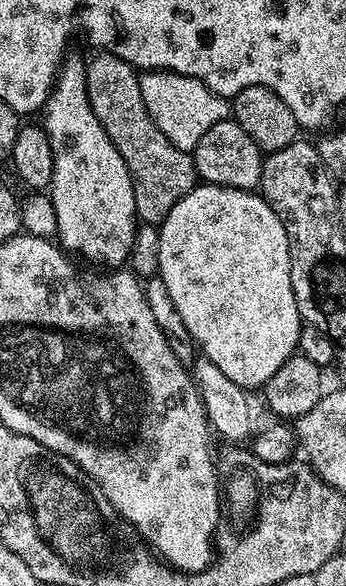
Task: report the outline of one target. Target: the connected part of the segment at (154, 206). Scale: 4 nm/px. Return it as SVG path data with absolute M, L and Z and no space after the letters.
M100 52L95 56L85 67L88 103L131 173L137 219L145 225L159 226L174 204L197 185L193 158L189 151L174 145L154 124L142 99L136 68L113 54Z

